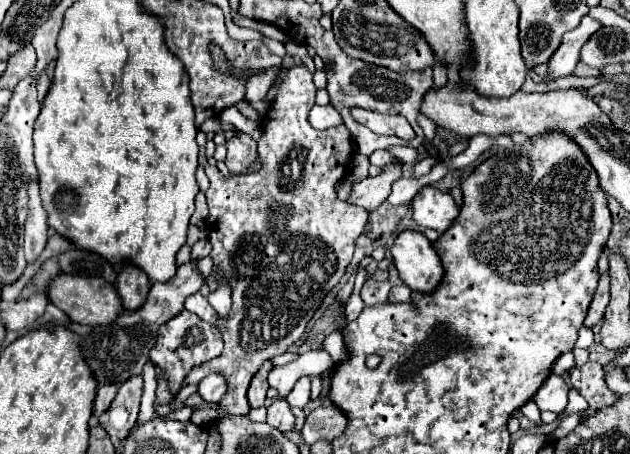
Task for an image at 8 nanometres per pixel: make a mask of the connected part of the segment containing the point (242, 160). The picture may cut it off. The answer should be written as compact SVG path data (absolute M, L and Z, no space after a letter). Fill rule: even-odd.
M236 132L234 138L226 140L226 148L228 148L228 156L226 156L226 166L232 174L240 174L244 172L256 158L256 142L242 132Z

